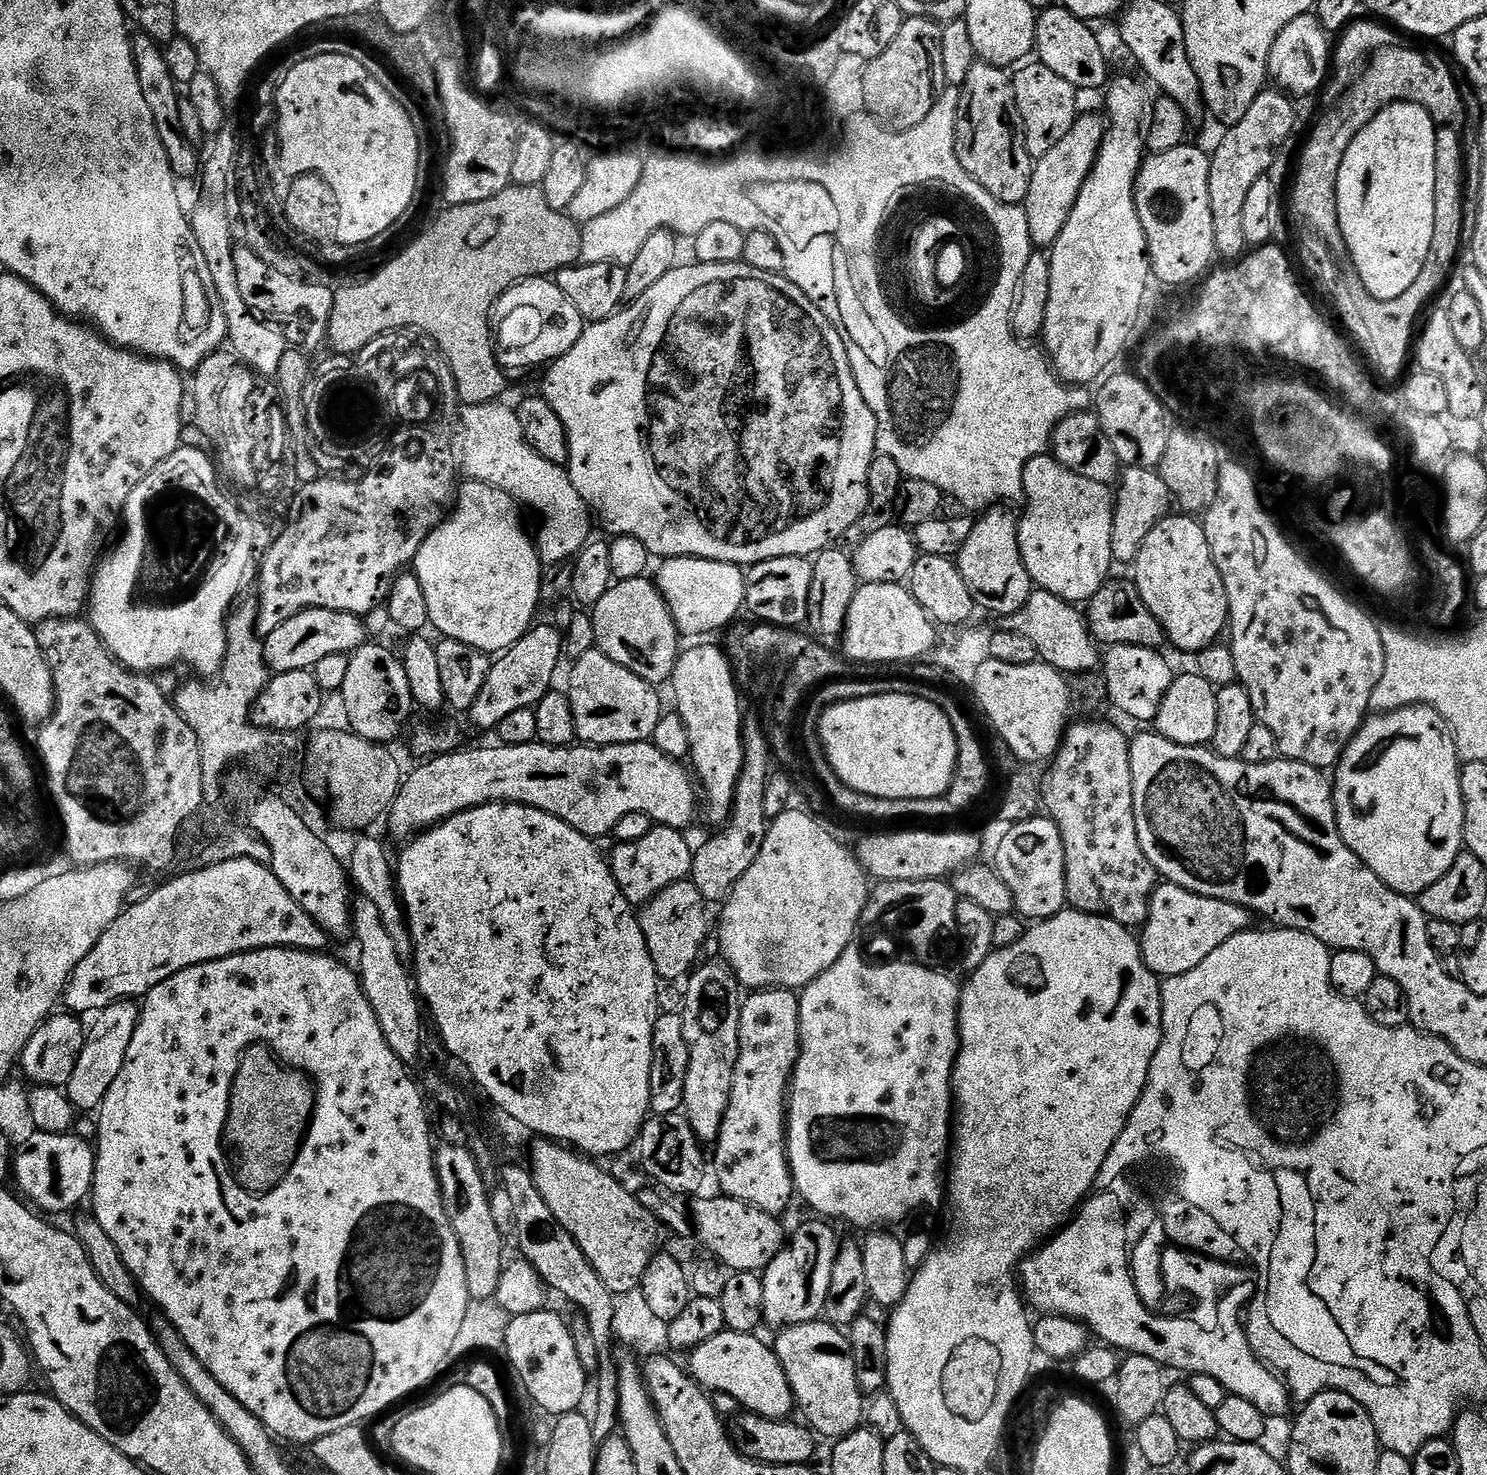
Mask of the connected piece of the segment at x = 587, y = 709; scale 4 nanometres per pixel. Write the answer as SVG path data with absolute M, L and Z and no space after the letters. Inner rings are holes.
M593 650L582 654L571 665L572 677L568 680L566 695L574 710L576 740L588 746L606 744L643 744L651 741L654 726L662 715L660 696L653 685L647 684L638 674L618 666L606 654Z

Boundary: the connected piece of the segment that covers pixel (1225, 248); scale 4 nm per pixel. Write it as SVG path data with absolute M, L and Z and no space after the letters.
M1265 90L1254 98L1246 118L1231 125L1210 159L1210 214L1214 214L1214 242L1221 261L1235 262L1245 255L1249 244L1242 230L1242 210L1254 182L1267 177L1276 160L1276 151L1287 142L1296 128L1296 108L1283 91Z

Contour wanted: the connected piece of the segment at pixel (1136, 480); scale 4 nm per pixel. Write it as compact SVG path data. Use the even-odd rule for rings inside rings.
M1125 467L1119 477L1112 510L1110 550L1113 561L1117 565L1131 565L1138 550L1142 550L1142 542L1146 542L1146 534L1150 534L1150 530L1154 530L1154 526L1158 526L1158 522L1162 522L1173 508L1172 491L1166 486L1157 469Z

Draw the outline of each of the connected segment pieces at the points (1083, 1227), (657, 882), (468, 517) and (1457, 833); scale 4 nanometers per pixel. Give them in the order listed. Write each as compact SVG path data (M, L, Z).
M1089 1195L1081 1203L1078 1214L1073 1216L1055 1236L1041 1244L1032 1255L1027 1256L1023 1264L1021 1264L1018 1280L1022 1285L1022 1295L1025 1301L1033 1309L1036 1307L1037 1313L1067 1316L1072 1320L1083 1321L1095 1335L1097 1332L1104 1339L1101 1341L1105 1345L1111 1346L1121 1353L1148 1356L1168 1370L1169 1368L1177 1368L1178 1371L1188 1372L1187 1374L1192 1376L1209 1376L1214 1378L1214 1382L1222 1382L1227 1395L1246 1398L1246 1402L1258 1406L1258 1410L1262 1410L1262 1414L1266 1418L1286 1415L1294 1407L1292 1394L1284 1384L1284 1381L1264 1361L1256 1357L1248 1341L1245 1325L1242 1323L1242 1313L1249 1307L1252 1302L1252 1296L1256 1293L1253 1289L1256 1276L1252 1276L1252 1272L1248 1272L1248 1268L1244 1268L1244 1272L1240 1272L1240 1268L1224 1268L1224 1263L1208 1264L1208 1260L1200 1260L1200 1256L1188 1256L1188 1260L1184 1260L1184 1256L1180 1256L1180 1252L1168 1252L1168 1256L1164 1256L1164 1274L1157 1274L1152 1272L1152 1268L1148 1268L1148 1272L1144 1272L1144 1276L1132 1276L1132 1272L1128 1272L1128 1264L1124 1264L1124 1224L1120 1224L1120 1212L1124 1207L1125 1205L1121 1203L1116 1204L1116 1200L1113 1200L1110 1196L1102 1196L1097 1199L1094 1195Z
M654 826L646 838L615 845L612 856L610 852L612 873L622 894L633 906L649 904L662 890L666 890L666 886L674 886L674 882L691 877L694 848L688 845L684 836L687 835L681 829Z
M468 480L459 485L450 515L422 542L414 561L414 574L422 582L422 594L426 594L431 627L436 627L441 637L466 642L466 646L474 646L480 652L503 654L533 627L536 607L542 604L542 561L533 537L524 529L520 511L521 505L510 494L489 484Z
M1415 704L1409 708L1399 708L1393 712L1382 712L1372 714L1365 719L1364 725L1354 734L1354 738L1346 746L1346 750L1340 756L1340 762L1334 769L1334 787L1332 790L1332 800L1336 803L1336 821L1338 830L1350 846L1350 850L1361 862L1364 863L1386 886L1390 886L1394 891L1402 893L1403 896L1419 897L1421 892L1425 892L1454 862L1459 858L1464 848L1464 792L1460 788L1460 777L1462 775L1462 765L1456 753L1456 744L1452 740L1452 731L1448 724L1432 708L1427 708L1424 704Z

